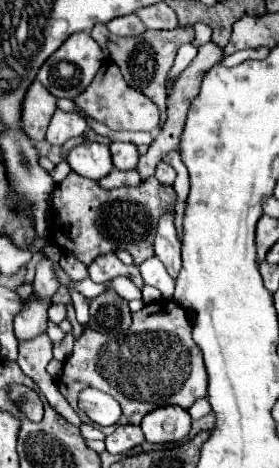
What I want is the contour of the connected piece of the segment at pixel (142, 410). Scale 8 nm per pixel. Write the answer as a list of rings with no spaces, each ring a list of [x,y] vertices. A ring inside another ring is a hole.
[[[157,301],[133,313],[133,323],[125,335],[105,337],[103,333],[87,327],[81,337],[75,339],[73,353],[63,365],[57,387],[69,405],[79,413],[83,423],[89,423],[107,433],[107,427],[91,423],[91,419],[79,411],[77,395],[81,389],[97,387],[119,401],[123,413],[117,425],[139,425],[143,415],[157,407],[179,405],[189,409],[197,399],[205,397],[207,371],[203,365],[203,355],[197,351],[197,345],[191,339],[191,323],[187,311],[175,301]]]

